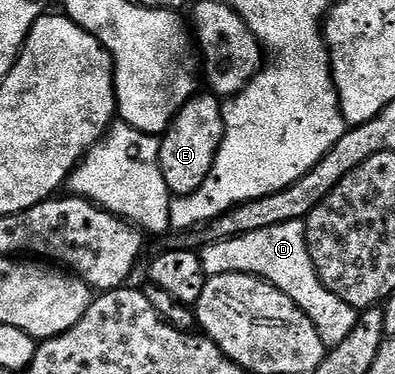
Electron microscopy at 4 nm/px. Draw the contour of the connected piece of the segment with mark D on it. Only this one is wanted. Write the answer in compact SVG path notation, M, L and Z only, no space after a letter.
M304 221L278 223L278 227L262 227L262 231L250 231L246 235L231 237L225 241L214 241L199 250L202 271L208 277L223 273L245 273L269 281L282 295L286 295L314 323L322 343L331 347L342 343L354 331L358 311L350 303L338 299L334 291L326 291L306 243Z

